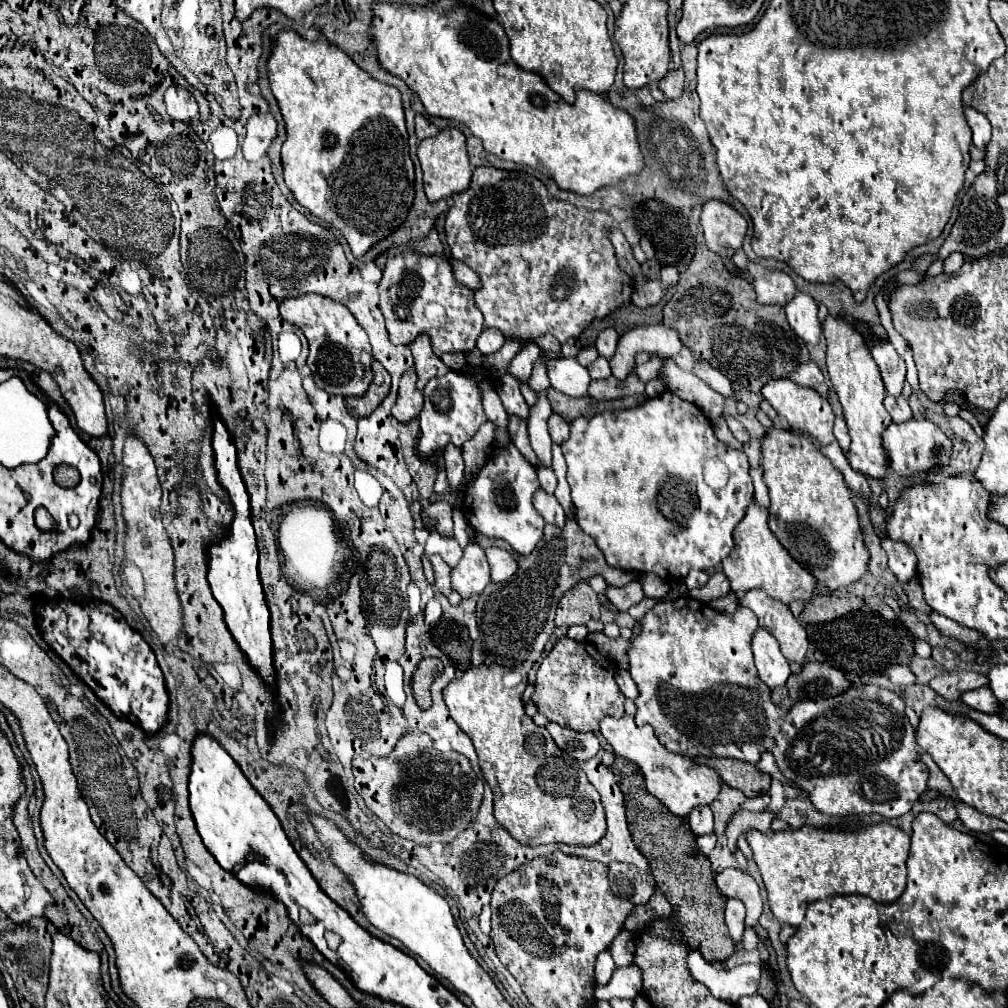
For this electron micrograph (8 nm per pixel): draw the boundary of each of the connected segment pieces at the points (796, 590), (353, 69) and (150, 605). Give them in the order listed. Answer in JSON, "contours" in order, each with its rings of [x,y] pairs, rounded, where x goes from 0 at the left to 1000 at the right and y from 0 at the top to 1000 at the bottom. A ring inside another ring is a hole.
{"contours":[[[[745,496],[737,516],[727,526],[727,536],[729,536],[727,548],[715,558],[717,569],[725,577],[725,585],[731,589],[739,589],[741,585],[753,583],[759,585],[765,593],[771,593],[779,599],[793,593],[803,597],[809,591],[809,573],[803,567],[799,567],[799,563],[795,563],[783,552],[783,548],[779,548],[775,538],[763,526],[761,516],[763,516],[763,506],[753,502],[749,496]]],[[[277,30],[273,36],[273,42],[269,44],[269,56],[265,58],[265,77],[269,91],[277,103],[281,121],[283,121],[283,141],[279,145],[279,163],[281,163],[281,177],[287,188],[291,190],[293,198],[303,204],[311,214],[316,214],[322,220],[328,220],[332,226],[338,228],[340,236],[348,244],[348,250],[352,256],[358,256],[372,240],[384,236],[392,226],[396,226],[406,210],[406,204],[410,200],[410,179],[412,179],[412,169],[410,161],[406,157],[406,145],[404,145],[404,127],[402,127],[402,115],[400,115],[400,105],[398,105],[398,91],[386,83],[380,83],[366,75],[362,69],[358,69],[338,48],[330,46],[324,42],[320,34],[316,34],[314,40],[305,40],[297,36],[291,30]]],[[[126,433],[122,442],[122,480],[120,480],[120,502],[122,516],[126,522],[124,528],[124,550],[126,554],[140,565],[144,589],[138,595],[140,607],[146,613],[150,625],[160,635],[160,639],[176,637],[180,627],[180,597],[176,593],[176,583],[172,575],[174,558],[172,558],[172,542],[162,522],[162,512],[158,508],[160,498],[160,480],[156,474],[152,452],[146,442],[136,433]]]]}

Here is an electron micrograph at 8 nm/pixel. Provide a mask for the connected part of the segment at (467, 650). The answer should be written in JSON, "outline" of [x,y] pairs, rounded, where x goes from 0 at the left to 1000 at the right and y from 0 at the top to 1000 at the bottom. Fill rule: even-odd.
{"outline":[[[439,613],[426,625],[426,633],[447,653],[453,665],[459,667],[467,661],[469,635],[465,633],[465,627],[459,619]]]}

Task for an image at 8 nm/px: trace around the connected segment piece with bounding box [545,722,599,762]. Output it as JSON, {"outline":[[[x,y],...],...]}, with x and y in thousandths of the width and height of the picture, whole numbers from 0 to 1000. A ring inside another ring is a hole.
{"outline":[[[545,716],[541,720],[549,732],[549,736],[566,752],[570,752],[572,756],[576,754],[584,754],[594,746],[594,734],[590,728],[576,728],[564,722],[559,722],[551,716]]]}

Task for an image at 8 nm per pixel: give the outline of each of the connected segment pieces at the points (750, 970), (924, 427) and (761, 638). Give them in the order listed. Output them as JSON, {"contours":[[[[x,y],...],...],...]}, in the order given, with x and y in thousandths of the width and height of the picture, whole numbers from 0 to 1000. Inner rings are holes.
{"contours":[[[[691,942],[682,944],[682,956],[686,966],[703,980],[709,990],[715,990],[723,996],[733,996],[735,988],[743,988],[751,984],[755,958],[753,956],[735,956],[725,962],[717,962],[715,958],[705,958],[697,952]]],[[[904,415],[894,421],[884,421],[876,429],[876,440],[878,440],[878,446],[884,454],[884,464],[892,472],[920,474],[926,468],[926,464],[941,462],[943,452],[945,452],[945,438],[934,429],[934,425],[930,421],[926,421],[920,415],[912,415],[912,417]]],[[[751,623],[751,627],[747,629],[747,635],[745,635],[745,645],[749,651],[749,661],[751,661],[753,673],[763,683],[777,681],[781,677],[781,673],[785,671],[785,665],[783,665],[783,657],[779,655],[779,651],[773,645],[769,631],[759,623]]]]}

